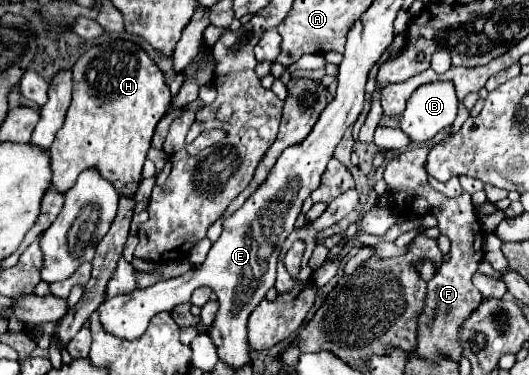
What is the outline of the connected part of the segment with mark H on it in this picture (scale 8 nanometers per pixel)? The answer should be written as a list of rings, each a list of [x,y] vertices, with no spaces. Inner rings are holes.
[[[110,40],[102,46],[92,46],[86,54],[78,58],[72,66],[72,104],[68,108],[66,120],[58,130],[48,154],[52,168],[52,186],[64,194],[70,190],[80,172],[94,168],[102,178],[110,180],[120,196],[134,196],[138,184],[142,182],[142,166],[146,160],[146,152],[150,148],[150,140],[158,120],[170,108],[170,88],[164,82],[164,74],[150,60],[150,56],[132,42]]]

